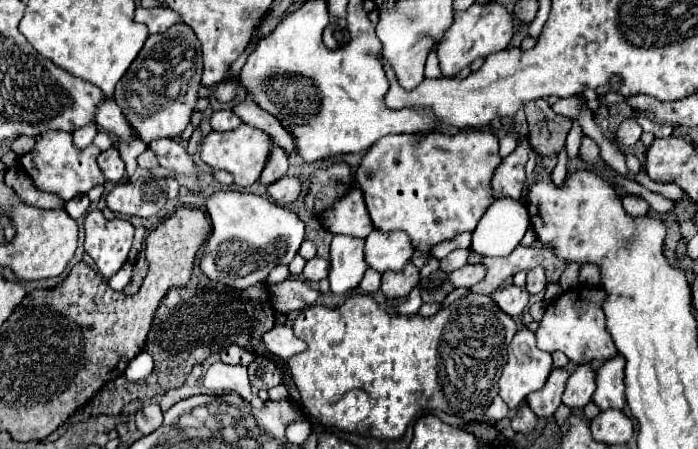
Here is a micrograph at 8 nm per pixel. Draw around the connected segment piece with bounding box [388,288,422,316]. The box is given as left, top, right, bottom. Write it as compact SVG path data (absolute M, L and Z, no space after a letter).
M414 288L414 292L406 298L406 302L396 302L396 300L388 300L388 306L390 308L394 308L398 314L406 314L406 316L412 316L412 314L416 314L418 312L418 308L420 308L420 304L422 304L422 300L420 300L420 290L418 288Z

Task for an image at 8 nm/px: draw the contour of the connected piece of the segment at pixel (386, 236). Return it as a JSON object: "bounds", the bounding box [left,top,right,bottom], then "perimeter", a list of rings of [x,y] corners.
{"bounds":[366,230,414,272],"perimeter":[[[372,230],[372,234],[366,238],[366,260],[370,262],[370,268],[378,272],[388,270],[402,270],[414,254],[414,246],[406,232],[378,232]]]}

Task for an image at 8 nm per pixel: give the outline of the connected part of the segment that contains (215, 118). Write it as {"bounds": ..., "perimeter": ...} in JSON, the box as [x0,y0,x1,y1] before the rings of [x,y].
{"bounds":[210,110,242,132],"perimeter":[[[218,110],[212,114],[210,118],[210,126],[216,132],[228,132],[234,130],[238,124],[242,124],[242,120],[232,112],[232,110]]]}

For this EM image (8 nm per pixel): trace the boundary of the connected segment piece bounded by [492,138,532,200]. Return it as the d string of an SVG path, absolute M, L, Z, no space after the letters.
M528 138L516 146L516 150L502 160L502 164L496 168L494 176L492 176L492 194L494 198L502 198L502 196L510 196L514 200L520 198L520 192L524 188L524 166L528 160L528 152L530 152L530 142Z

